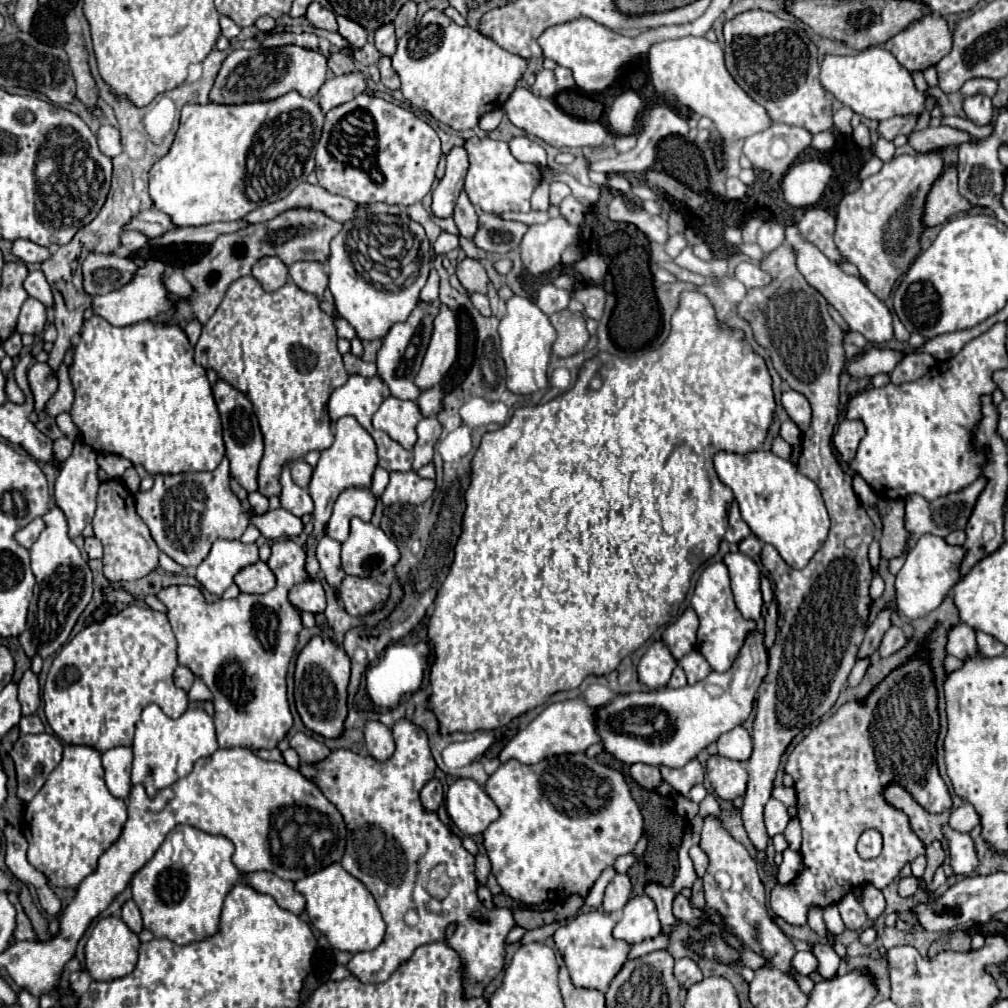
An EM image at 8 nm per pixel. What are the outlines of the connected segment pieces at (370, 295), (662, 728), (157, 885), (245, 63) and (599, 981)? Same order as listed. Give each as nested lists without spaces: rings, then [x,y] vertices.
[[[347,228],[333,238],[333,242],[331,242],[331,256],[327,260],[329,288],[331,288],[331,294],[335,298],[335,306],[337,306],[339,314],[357,330],[359,340],[383,338],[395,322],[405,322],[409,318],[409,314],[413,312],[413,308],[417,306],[419,290],[425,286],[427,276],[429,276],[427,258],[423,254],[423,262],[419,266],[419,274],[415,276],[411,286],[399,288],[397,292],[393,292],[393,290],[377,290],[371,282],[367,282],[361,274],[355,272],[353,262],[351,262],[347,250],[345,250],[345,242],[347,242]]]
[[[751,632],[739,658],[731,670],[723,674],[711,672],[695,686],[677,690],[659,688],[649,692],[617,694],[607,704],[595,708],[595,724],[603,742],[603,752],[627,766],[641,762],[649,766],[681,768],[721,734],[739,726],[751,714],[757,688],[765,674],[767,650],[763,646],[763,636],[759,632]]]
[[[179,826],[185,836],[185,846],[191,852],[191,862],[177,866],[171,856],[171,840],[167,838],[155,856],[135,872],[131,880],[133,900],[141,910],[143,926],[155,938],[167,938],[179,946],[193,944],[213,936],[219,928],[223,900],[229,890],[239,882],[241,872],[231,862],[233,842],[225,836],[211,836],[191,826]]]
[[[299,46],[281,48],[257,48],[257,50],[233,50],[209,92],[209,102],[215,104],[247,104],[257,100],[277,100],[285,92],[299,92],[305,98],[315,98],[323,82],[327,80],[327,56],[305,50]]]
[[[591,910],[585,914],[577,914],[573,920],[569,920],[565,926],[561,926],[555,932],[555,946],[563,956],[563,962],[569,970],[569,976],[575,986],[579,988],[595,988],[599,992],[607,992],[609,982],[615,978],[615,974],[621,970],[621,966],[627,960],[627,954],[631,946],[625,940],[613,938],[615,920],[599,910]]]

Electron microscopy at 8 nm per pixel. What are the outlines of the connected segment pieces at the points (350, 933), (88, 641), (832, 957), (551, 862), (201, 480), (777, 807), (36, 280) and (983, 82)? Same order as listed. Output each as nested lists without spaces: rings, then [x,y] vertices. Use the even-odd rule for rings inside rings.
[[[331,864],[321,872],[305,876],[305,880],[297,880],[295,890],[307,898],[307,914],[311,918],[311,924],[327,936],[333,948],[357,954],[373,950],[381,944],[385,936],[385,922],[381,918],[377,902],[355,876],[343,870],[341,864]]]
[[[133,604],[99,624],[87,626],[57,652],[47,674],[43,686],[43,702],[49,726],[65,744],[83,744],[95,748],[97,752],[105,752],[109,748],[133,744],[137,720],[141,716],[141,710],[149,704],[159,704],[159,708],[167,716],[179,718],[187,710],[189,700],[187,692],[173,684],[173,670],[177,668],[175,650],[177,642],[167,616],[151,608]]]
[[[832,942],[815,943],[812,952],[819,962],[817,972],[826,979],[836,976],[841,958],[835,952]]]
[[[561,754],[537,764],[509,760],[489,776],[485,792],[501,814],[483,832],[491,872],[503,888],[503,894],[527,906],[541,904],[545,900],[563,902],[571,894],[587,896],[601,872],[613,866],[619,856],[633,852],[643,834],[643,816],[623,774],[587,758],[585,754]]]
[[[223,458],[213,472],[157,474],[149,492],[137,492],[137,514],[147,524],[161,552],[183,568],[197,566],[215,540],[239,540],[249,524],[247,510],[229,488],[229,460]]]
[[[771,798],[765,804],[765,826],[767,826],[767,834],[775,836],[781,834],[785,830],[789,822],[789,814],[787,814],[787,806],[775,798]]]
[[[35,270],[35,272],[31,272],[31,274],[25,278],[25,290],[27,290],[29,296],[37,298],[39,302],[43,302],[45,308],[53,308],[53,306],[55,306],[51,286],[47,284],[45,274],[43,274],[41,270]]]
[[[973,78],[973,80],[967,80],[963,86],[961,86],[961,96],[973,96],[973,94],[985,94],[989,98],[995,96],[997,92],[997,82],[991,80],[991,78]]]

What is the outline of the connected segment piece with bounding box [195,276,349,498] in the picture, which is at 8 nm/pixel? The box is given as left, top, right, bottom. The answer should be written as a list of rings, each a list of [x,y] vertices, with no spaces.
[[[243,276],[241,280],[235,280],[229,286],[223,302],[219,304],[219,308],[215,310],[215,314],[211,316],[211,320],[201,330],[201,338],[199,338],[197,346],[195,346],[195,362],[201,364],[203,368],[215,370],[221,380],[225,380],[227,384],[231,384],[233,388],[237,388],[239,392],[243,392],[251,400],[251,404],[253,404],[253,412],[255,412],[255,416],[259,420],[259,426],[261,426],[261,432],[263,432],[263,438],[265,438],[265,456],[263,456],[261,466],[259,466],[259,492],[263,496],[267,496],[267,498],[279,496],[279,492],[281,492],[281,488],[279,488],[279,474],[281,474],[281,468],[283,468],[285,462],[301,460],[307,452],[311,452],[311,450],[319,450],[321,452],[321,450],[325,450],[325,448],[329,448],[333,444],[333,430],[331,430],[331,422],[329,422],[329,414],[327,414],[327,402],[329,402],[331,392],[335,388],[343,386],[347,382],[347,378],[349,378],[349,374],[347,374],[347,370],[343,366],[343,356],[337,350],[337,340],[339,340],[339,336],[337,336],[335,322],[333,322],[331,316],[327,316],[319,308],[319,298],[317,296],[313,296],[309,292],[303,292],[291,280],[285,286],[281,286],[277,292],[265,292],[263,286],[261,286],[261,282],[257,278],[253,278],[253,276]]]

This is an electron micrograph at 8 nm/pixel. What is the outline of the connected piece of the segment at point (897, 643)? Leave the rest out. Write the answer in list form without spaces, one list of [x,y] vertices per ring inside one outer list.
[[[891,626],[891,628],[885,632],[883,640],[881,640],[879,656],[881,656],[881,658],[887,658],[887,656],[891,656],[893,652],[897,652],[899,648],[903,648],[905,644],[907,644],[907,638],[903,636],[903,630],[897,628],[897,626]]]

